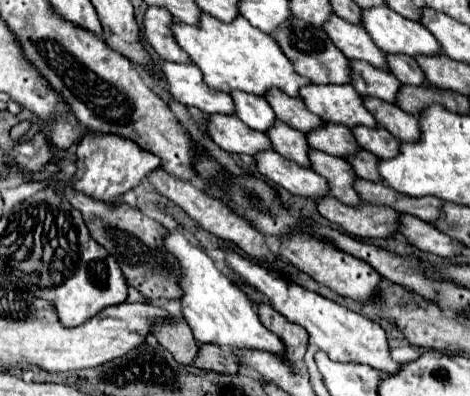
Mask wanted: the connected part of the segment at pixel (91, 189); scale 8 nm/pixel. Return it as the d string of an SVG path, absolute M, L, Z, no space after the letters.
M89 132L77 146L77 172L71 180L71 188L101 202L117 204L127 190L139 186L139 182L157 168L159 158L151 152L141 150L135 142L113 134Z

